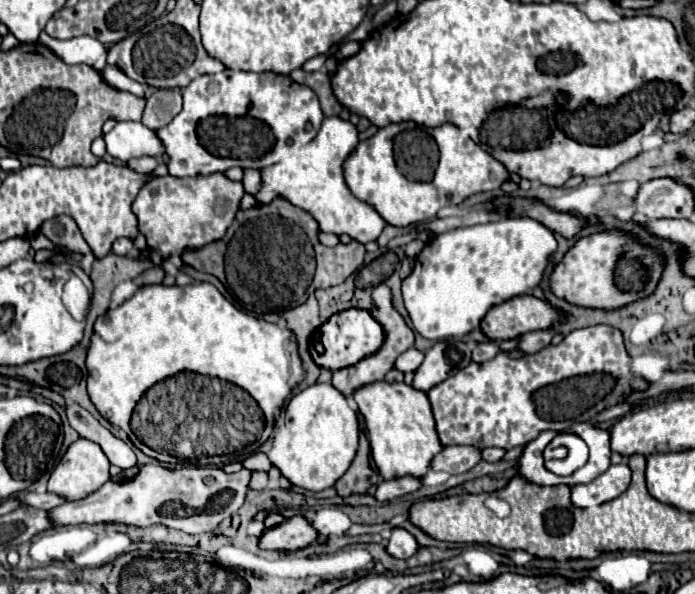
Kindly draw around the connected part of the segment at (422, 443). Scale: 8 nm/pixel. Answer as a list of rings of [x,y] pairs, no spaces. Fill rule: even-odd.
[[[375,382],[359,388],[353,394],[353,400],[357,402],[359,412],[365,418],[371,456],[383,480],[393,480],[401,476],[423,478],[429,472],[433,456],[443,450],[427,394],[403,382]]]

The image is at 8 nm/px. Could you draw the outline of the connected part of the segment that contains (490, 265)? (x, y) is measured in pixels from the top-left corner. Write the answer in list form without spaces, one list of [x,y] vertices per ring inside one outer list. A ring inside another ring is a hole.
[[[501,218],[487,224],[455,228],[431,238],[415,258],[413,272],[401,284],[403,304],[413,322],[413,328],[429,340],[467,336],[479,328],[489,308],[509,298],[529,294],[533,288],[537,288],[555,250],[557,240],[553,232],[533,218]]]

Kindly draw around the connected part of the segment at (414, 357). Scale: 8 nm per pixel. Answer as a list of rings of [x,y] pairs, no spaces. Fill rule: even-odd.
[[[409,348],[409,350],[405,350],[401,356],[397,356],[397,360],[395,360],[395,368],[399,370],[399,372],[403,372],[403,374],[407,374],[407,372],[415,372],[417,368],[419,368],[419,364],[423,362],[423,352],[419,352],[417,348]]]

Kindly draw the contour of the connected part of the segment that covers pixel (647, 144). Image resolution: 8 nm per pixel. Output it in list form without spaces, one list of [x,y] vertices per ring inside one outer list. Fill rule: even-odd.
[[[658,128],[651,136],[641,141],[642,150],[649,151],[658,148],[665,143],[661,130]]]

